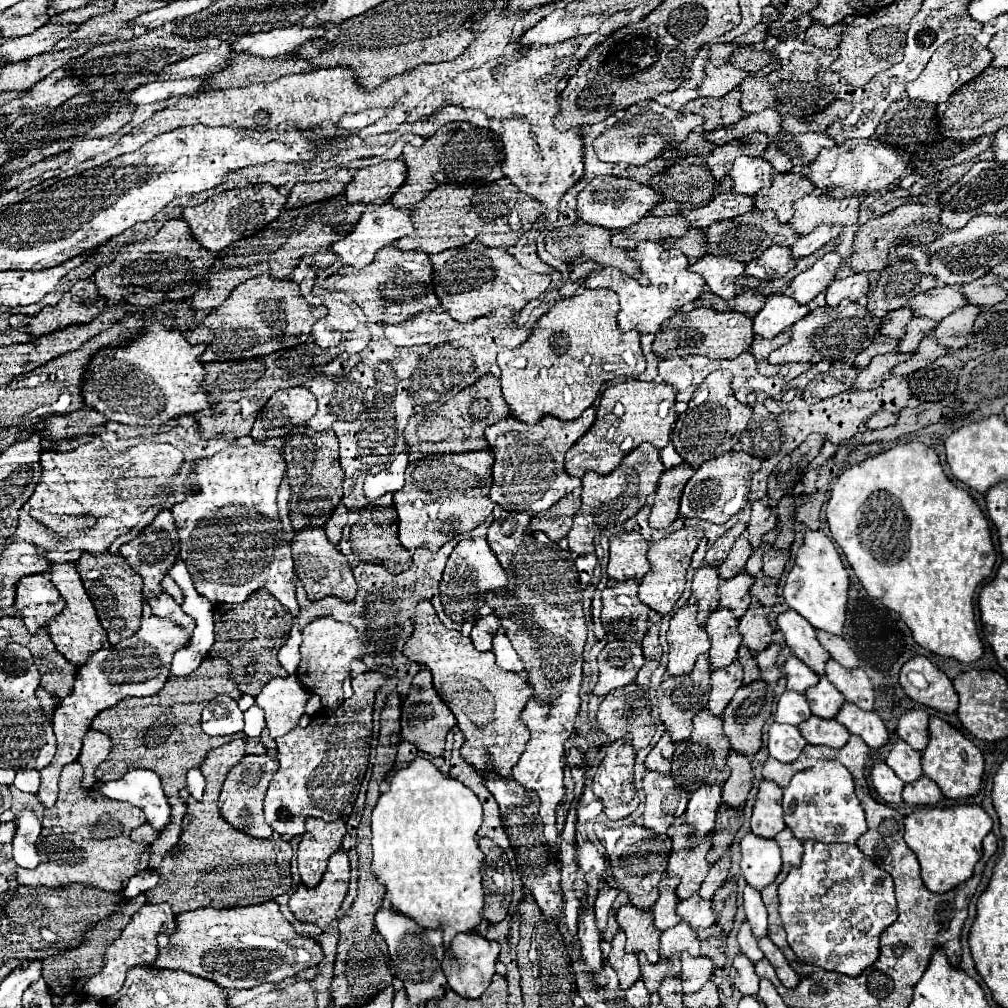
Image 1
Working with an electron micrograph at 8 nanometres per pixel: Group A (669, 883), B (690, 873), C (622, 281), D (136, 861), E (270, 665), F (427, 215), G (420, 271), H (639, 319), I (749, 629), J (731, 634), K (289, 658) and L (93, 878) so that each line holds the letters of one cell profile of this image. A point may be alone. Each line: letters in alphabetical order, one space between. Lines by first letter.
A
B
C H
D L
E
F
G
I
J
K

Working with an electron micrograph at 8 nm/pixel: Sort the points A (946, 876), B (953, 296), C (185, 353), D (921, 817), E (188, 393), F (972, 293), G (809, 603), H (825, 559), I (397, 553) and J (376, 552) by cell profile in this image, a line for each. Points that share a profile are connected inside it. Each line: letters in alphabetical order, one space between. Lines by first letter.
A D
B
C E
F
G H
I J

